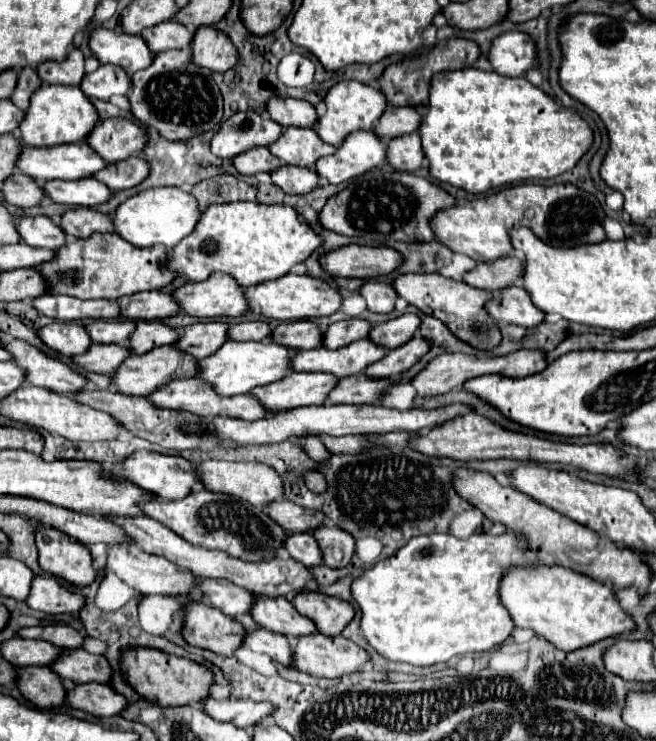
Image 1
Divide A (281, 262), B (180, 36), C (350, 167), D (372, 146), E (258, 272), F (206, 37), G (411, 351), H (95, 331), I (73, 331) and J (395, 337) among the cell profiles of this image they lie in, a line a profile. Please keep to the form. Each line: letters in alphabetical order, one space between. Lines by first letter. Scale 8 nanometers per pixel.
A E
B
C D
F
G
H
I
J

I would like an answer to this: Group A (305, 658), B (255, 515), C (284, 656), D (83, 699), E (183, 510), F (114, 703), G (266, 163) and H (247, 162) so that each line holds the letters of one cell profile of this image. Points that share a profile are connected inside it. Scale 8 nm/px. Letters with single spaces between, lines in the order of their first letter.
A
B E
C
D F
G H

